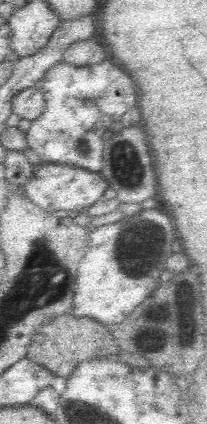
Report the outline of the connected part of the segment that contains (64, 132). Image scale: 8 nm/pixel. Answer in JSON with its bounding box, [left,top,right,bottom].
[25,61,138,173]

